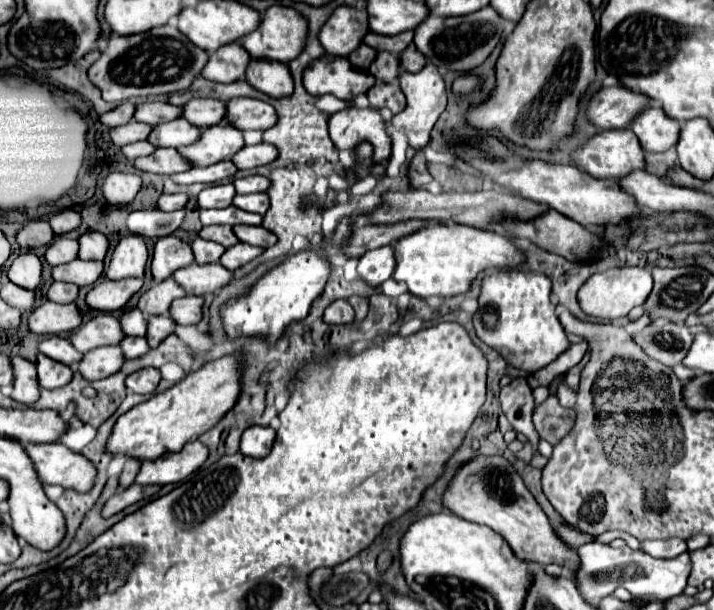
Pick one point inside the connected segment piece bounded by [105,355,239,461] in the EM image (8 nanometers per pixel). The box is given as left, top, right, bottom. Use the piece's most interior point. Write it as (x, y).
(166, 422)

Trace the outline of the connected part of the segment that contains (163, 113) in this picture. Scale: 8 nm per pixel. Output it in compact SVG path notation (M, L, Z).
M147 101L147 103L137 105L133 119L149 123L149 125L157 125L163 121L177 119L179 115L181 115L181 107L175 107L175 105L169 105L163 101Z

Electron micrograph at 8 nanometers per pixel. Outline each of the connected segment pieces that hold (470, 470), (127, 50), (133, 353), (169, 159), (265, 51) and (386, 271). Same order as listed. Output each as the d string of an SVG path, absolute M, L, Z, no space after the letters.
M477 455L465 465L461 465L449 481L441 503L461 519L491 527L509 543L515 557L523 561L535 561L543 565L559 563L571 567L571 571L577 571L579 567L577 551L567 547L555 535L553 527L547 521L547 515L523 485L521 475L501 455Z
M173 25L153 27L153 31L137 35L111 35L107 49L89 67L89 81L99 87L101 97L111 103L119 103L131 97L169 95L173 91L187 89L191 81L201 73L207 61L207 53L193 45Z
M125 337L119 345L123 349L125 359L137 359L137 357L141 357L149 351L149 345L147 345L145 337Z
M157 147L151 155L139 157L137 161L131 161L137 171L147 171L147 173L161 173L161 175L171 175L171 173L181 173L189 169L189 163L171 147Z
M271 5L261 15L259 27L251 35L243 35L243 39L237 39L237 43L253 59L273 59L273 61L289 63L291 59L295 59L301 53L301 49L305 45L305 35L307 35L307 23L305 23L305 19L301 19L301 15L295 9L283 7L283 5Z
M381 247L367 251L357 265L359 277L369 285L369 287L379 287L383 281L387 281L393 275L395 267L395 253L393 247Z

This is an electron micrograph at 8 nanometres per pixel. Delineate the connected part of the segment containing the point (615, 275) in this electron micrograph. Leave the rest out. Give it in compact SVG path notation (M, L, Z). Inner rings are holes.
M619 265L591 275L587 283L583 283L583 287L579 289L577 299L587 315L601 319L617 319L617 317L625 317L633 307L643 305L651 289L653 289L653 277L649 269L639 265Z

